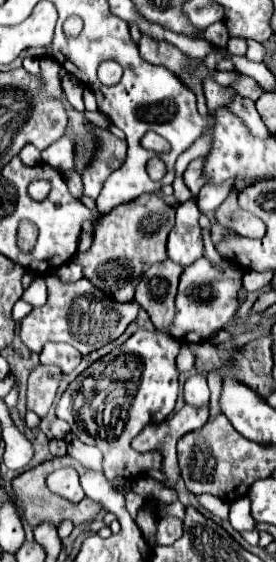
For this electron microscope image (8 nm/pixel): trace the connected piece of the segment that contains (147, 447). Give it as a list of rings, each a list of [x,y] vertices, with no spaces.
[[[185,405],[179,413],[169,417],[167,421],[159,425],[147,425],[135,439],[133,449],[139,451],[161,451],[163,453],[163,473],[169,477],[167,487],[173,487],[179,477],[179,465],[177,465],[177,439],[189,431],[195,431],[205,425],[209,419],[209,405],[193,407]]]

